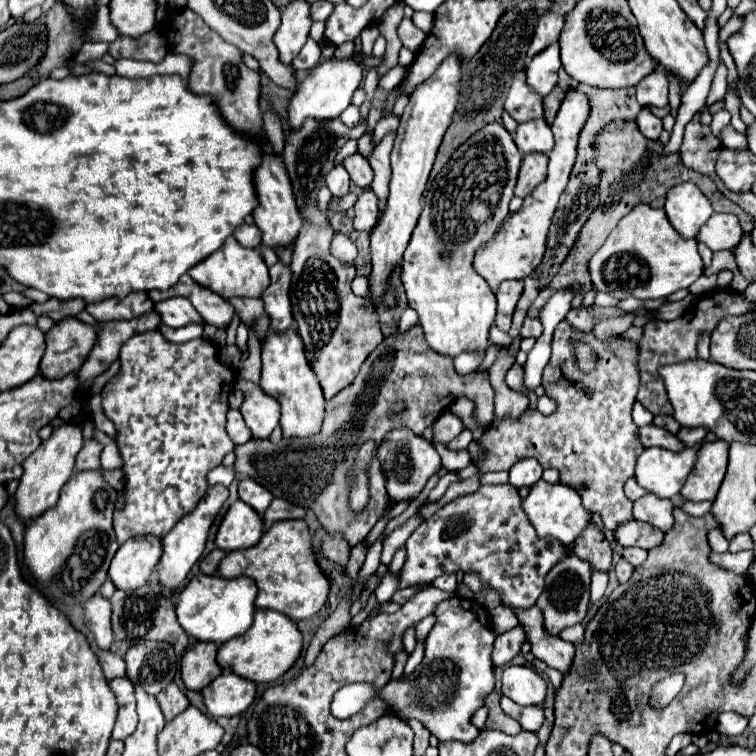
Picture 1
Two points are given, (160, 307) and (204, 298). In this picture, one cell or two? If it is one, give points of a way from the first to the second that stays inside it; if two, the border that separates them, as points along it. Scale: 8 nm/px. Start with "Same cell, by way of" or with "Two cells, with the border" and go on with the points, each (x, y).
Two cells, with the border (153, 304), (168, 300), (173, 296), (184, 296), (193, 304), (198, 315), (201, 315), (203, 322)

